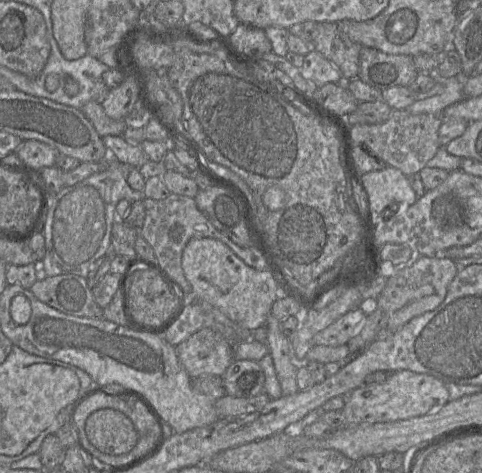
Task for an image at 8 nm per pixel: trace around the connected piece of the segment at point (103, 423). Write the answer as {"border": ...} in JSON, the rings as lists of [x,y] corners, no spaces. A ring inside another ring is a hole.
{"border":[[[111,408],[93,412],[86,420],[85,432],[90,443],[108,455],[126,454],[138,442],[138,433],[130,419]]]}

